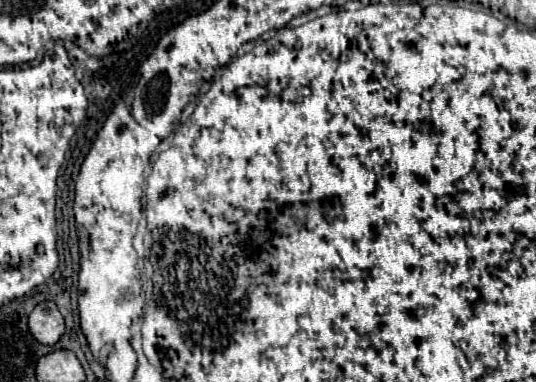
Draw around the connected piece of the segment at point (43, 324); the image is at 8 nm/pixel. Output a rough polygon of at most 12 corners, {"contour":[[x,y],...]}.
{"contour":[[53,301],[29,315],[29,331],[43,345],[55,345],[65,331]]}

